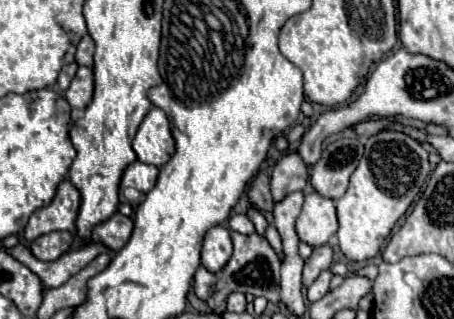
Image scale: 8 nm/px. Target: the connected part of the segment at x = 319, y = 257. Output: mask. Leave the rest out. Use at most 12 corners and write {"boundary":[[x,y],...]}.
{"boundary":[[316,247],[304,263],[302,285],[330,269],[332,247]]}

